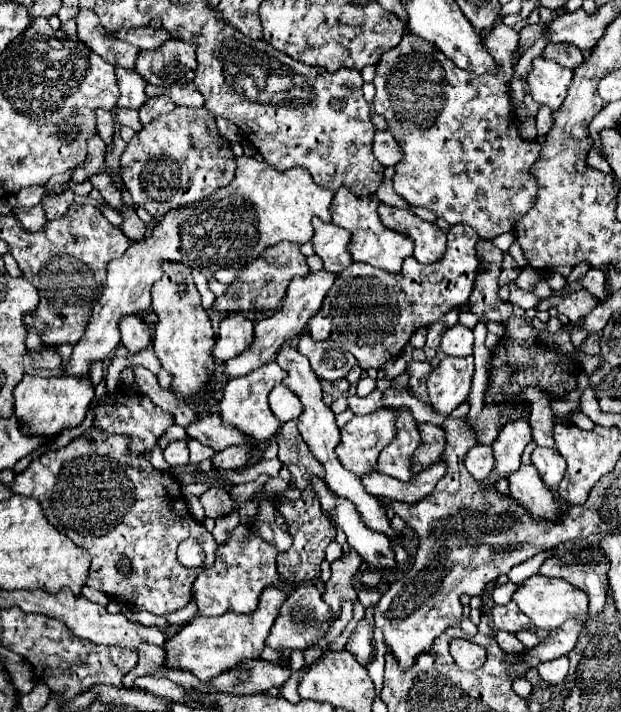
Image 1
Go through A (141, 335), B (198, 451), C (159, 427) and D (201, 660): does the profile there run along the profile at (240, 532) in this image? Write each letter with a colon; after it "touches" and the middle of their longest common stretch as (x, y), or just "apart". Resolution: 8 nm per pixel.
A: apart
B: apart
C: apart
D: touches (234, 611)

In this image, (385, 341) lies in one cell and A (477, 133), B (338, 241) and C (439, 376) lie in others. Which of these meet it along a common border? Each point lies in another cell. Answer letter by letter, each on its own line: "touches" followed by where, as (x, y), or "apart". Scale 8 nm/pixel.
A: touches (469, 226)
B: touches (344, 268)
C: apart

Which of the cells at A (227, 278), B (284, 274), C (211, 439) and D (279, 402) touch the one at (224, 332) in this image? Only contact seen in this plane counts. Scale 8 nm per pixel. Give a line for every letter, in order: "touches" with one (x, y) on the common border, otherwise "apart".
A: apart
B: touches (231, 311)
C: apart
D: apart

